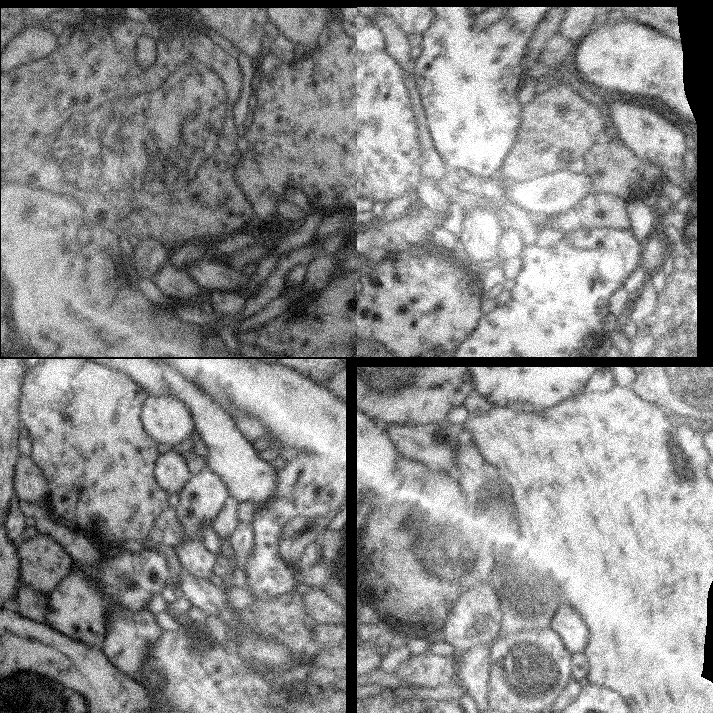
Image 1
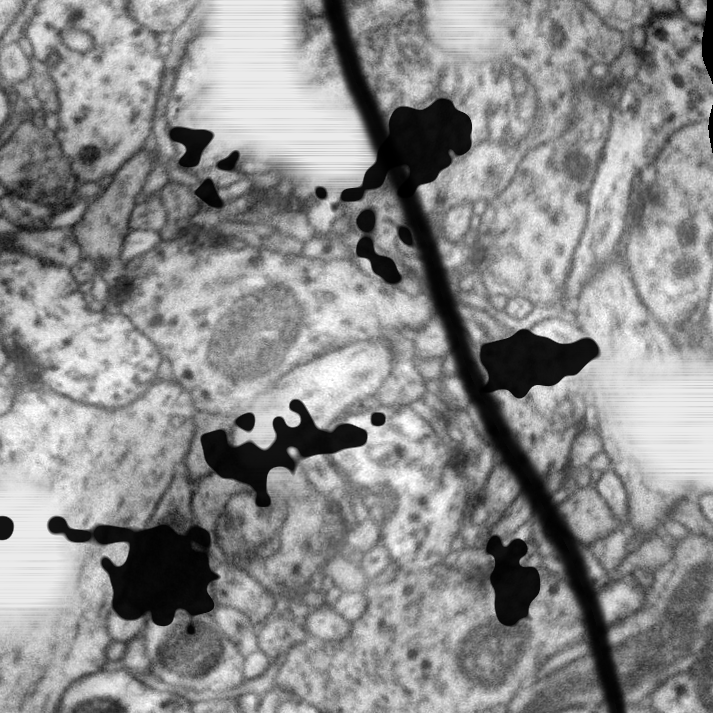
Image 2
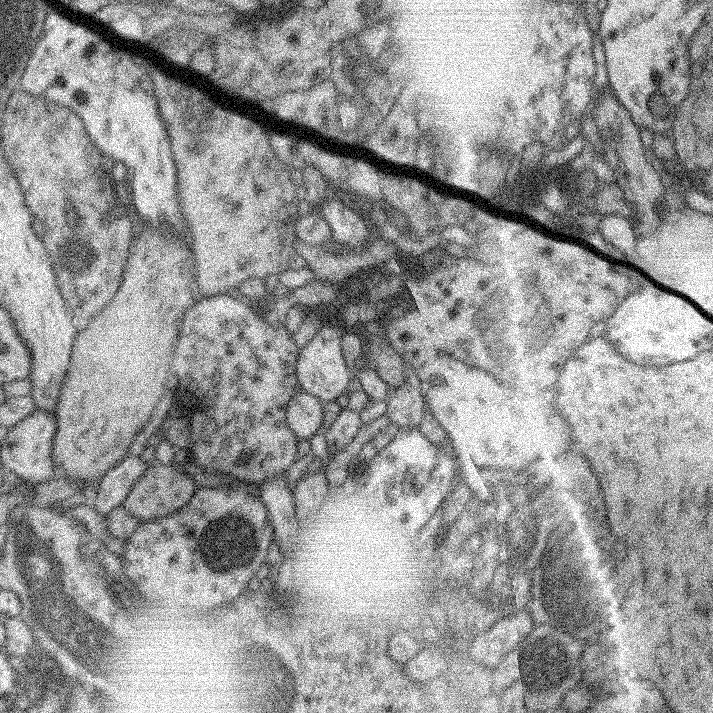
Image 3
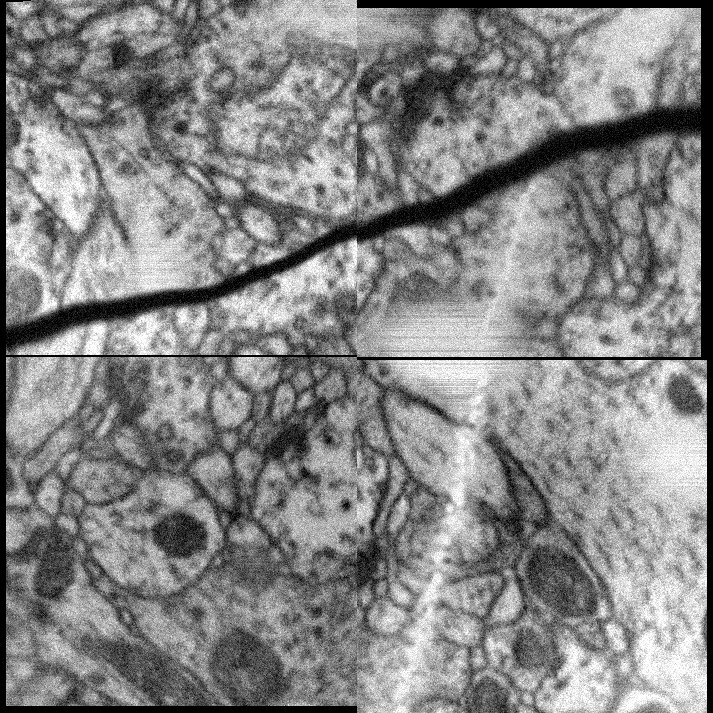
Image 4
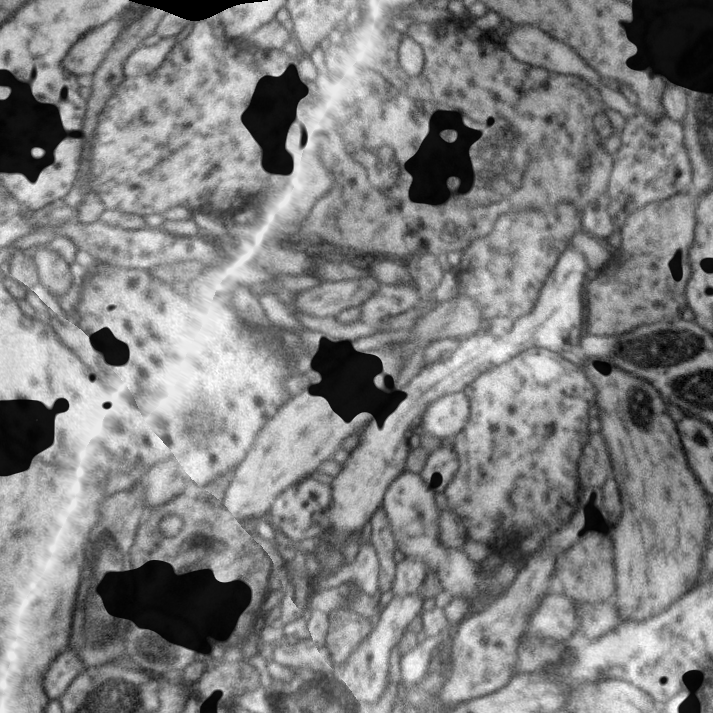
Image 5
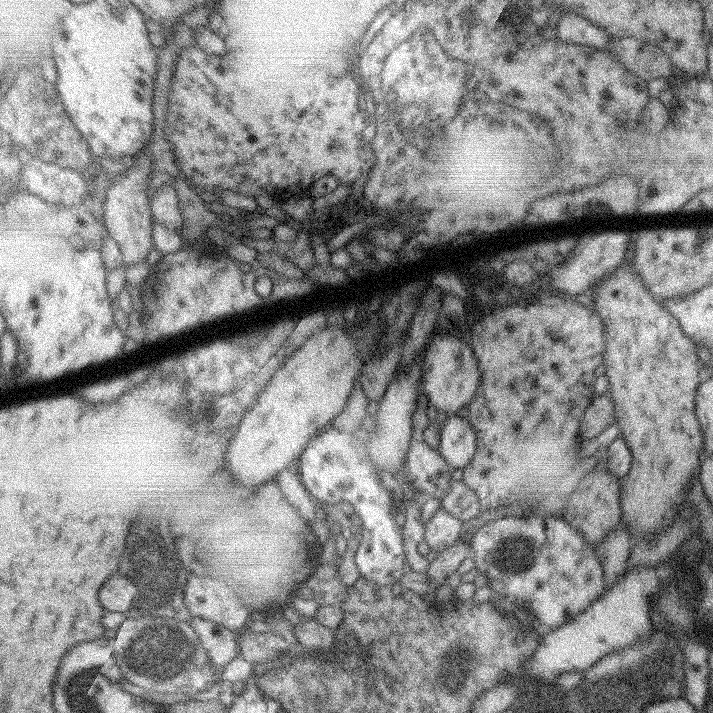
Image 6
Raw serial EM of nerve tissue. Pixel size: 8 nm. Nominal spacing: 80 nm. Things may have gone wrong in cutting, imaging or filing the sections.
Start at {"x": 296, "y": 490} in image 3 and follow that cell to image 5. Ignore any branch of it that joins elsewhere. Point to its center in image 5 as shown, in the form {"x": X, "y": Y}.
{"x": 410, "y": 577}

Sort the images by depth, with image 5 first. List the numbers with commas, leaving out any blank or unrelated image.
5, 1, 6, 2, 3, 4

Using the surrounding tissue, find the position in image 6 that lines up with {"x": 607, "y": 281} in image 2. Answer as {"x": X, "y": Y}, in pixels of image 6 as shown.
{"x": 620, "y": 270}

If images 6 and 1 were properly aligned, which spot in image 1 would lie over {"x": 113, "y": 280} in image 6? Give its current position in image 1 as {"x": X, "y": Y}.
{"x": 511, "y": 269}

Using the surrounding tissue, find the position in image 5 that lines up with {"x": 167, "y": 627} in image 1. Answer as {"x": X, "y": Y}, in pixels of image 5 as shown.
{"x": 443, "y": 640}

